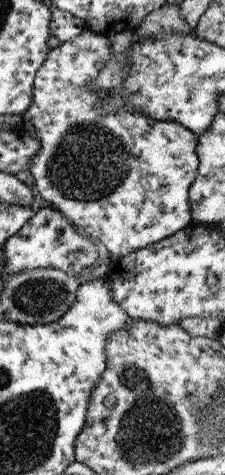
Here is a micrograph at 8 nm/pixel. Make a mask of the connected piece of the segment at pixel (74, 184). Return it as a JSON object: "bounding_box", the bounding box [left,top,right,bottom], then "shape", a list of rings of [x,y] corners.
{"bounding_box":[22,28,199,260],"shape":[[[84,28],[75,38],[62,42],[59,46],[51,47],[48,57],[45,57],[46,61],[44,61],[44,65],[36,72],[32,90],[32,101],[28,109],[22,114],[22,118],[26,121],[27,131],[31,135],[35,135],[41,143],[41,148],[29,161],[29,170],[35,179],[38,193],[40,193],[42,199],[49,201],[51,207],[64,214],[68,219],[71,219],[84,233],[99,239],[107,247],[110,259],[116,260],[119,257],[125,257],[137,249],[142,249],[153,243],[162,241],[164,238],[170,237],[170,235],[191,223],[192,211],[190,209],[189,191],[190,186],[194,183],[198,175],[199,157],[196,153],[196,146],[198,145],[199,135],[186,129],[180,122],[158,121],[144,115],[138,110],[118,108],[115,112],[105,112],[101,96],[106,96],[110,90],[95,90],[91,86],[91,81],[99,76],[104,66],[112,58],[113,54],[109,45],[109,38],[105,35],[94,33],[87,28]]]}

